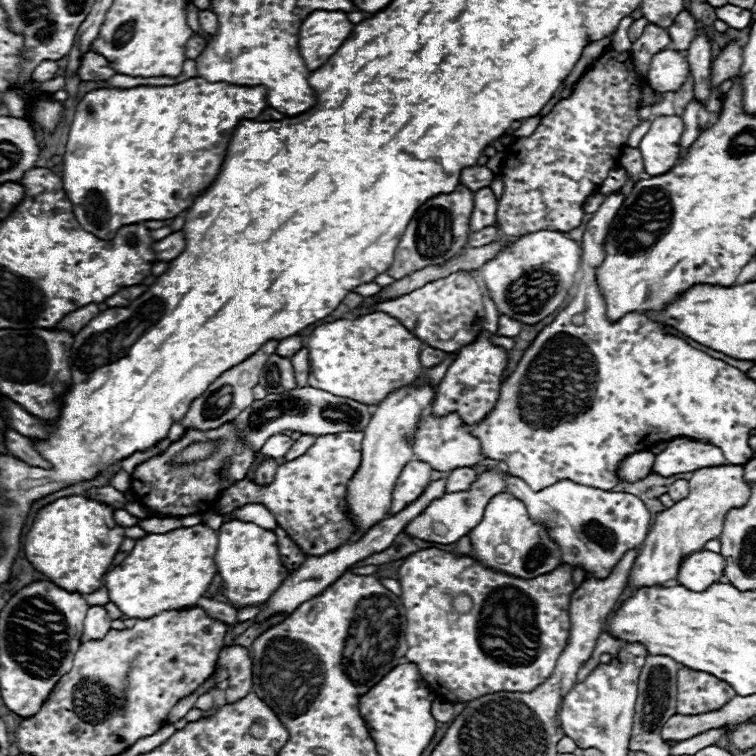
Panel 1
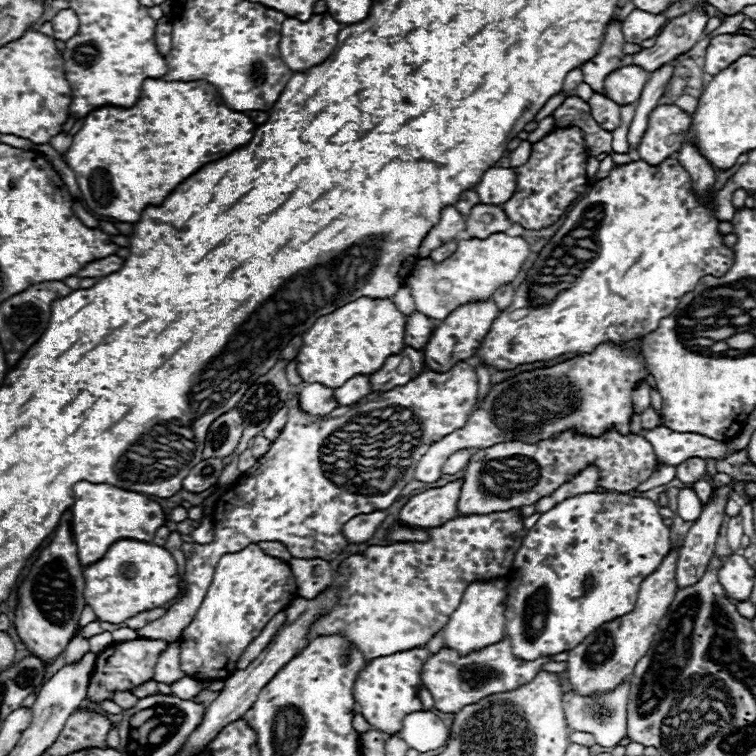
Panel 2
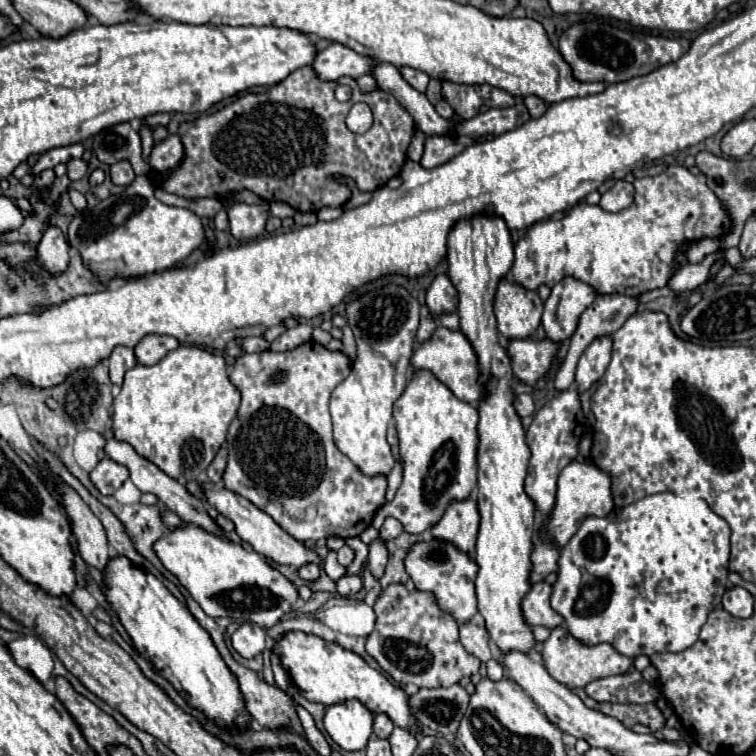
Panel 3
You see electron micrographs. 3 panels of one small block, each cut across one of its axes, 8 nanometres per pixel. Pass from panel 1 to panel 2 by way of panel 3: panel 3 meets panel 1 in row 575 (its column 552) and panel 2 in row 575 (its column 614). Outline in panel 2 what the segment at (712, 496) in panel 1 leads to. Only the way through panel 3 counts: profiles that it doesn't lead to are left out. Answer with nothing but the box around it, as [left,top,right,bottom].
[566,552,678,696]

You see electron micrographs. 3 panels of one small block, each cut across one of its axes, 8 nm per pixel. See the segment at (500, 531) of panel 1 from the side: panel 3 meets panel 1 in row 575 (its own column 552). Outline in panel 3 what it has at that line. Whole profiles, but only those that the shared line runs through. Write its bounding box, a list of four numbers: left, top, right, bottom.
[546,462,612,548]

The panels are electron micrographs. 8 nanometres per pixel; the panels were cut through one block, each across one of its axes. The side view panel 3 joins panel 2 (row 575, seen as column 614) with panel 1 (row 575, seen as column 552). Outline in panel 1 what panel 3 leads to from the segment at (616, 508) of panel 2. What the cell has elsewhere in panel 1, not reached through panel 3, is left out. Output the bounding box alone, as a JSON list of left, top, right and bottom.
[508,476,650,580]

